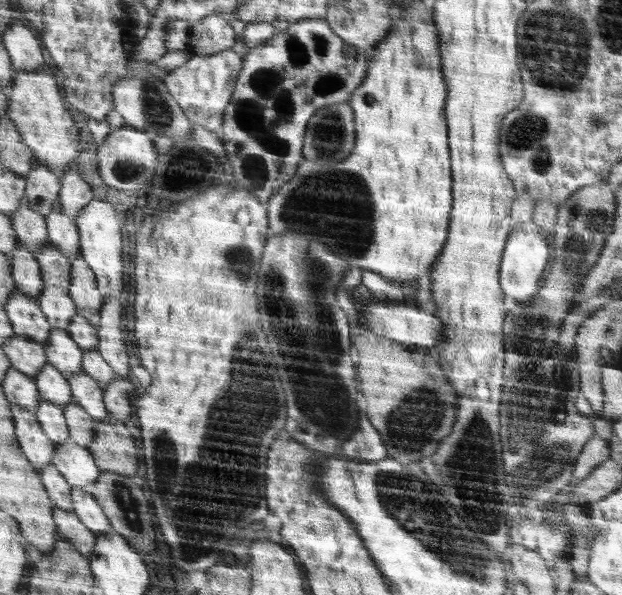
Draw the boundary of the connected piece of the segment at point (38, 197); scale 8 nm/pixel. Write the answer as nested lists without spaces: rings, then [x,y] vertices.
[[[36,158],[27,176],[27,197],[35,211],[47,217],[61,202],[62,190],[60,174],[54,172],[44,161]]]

